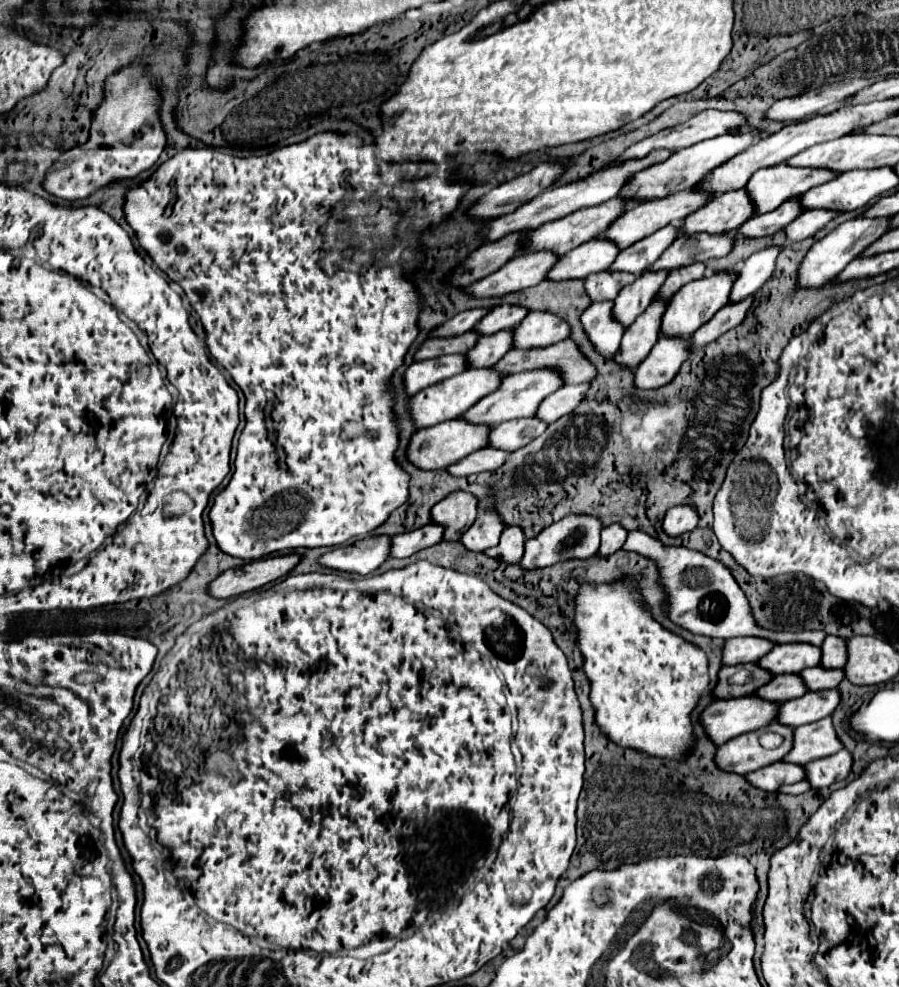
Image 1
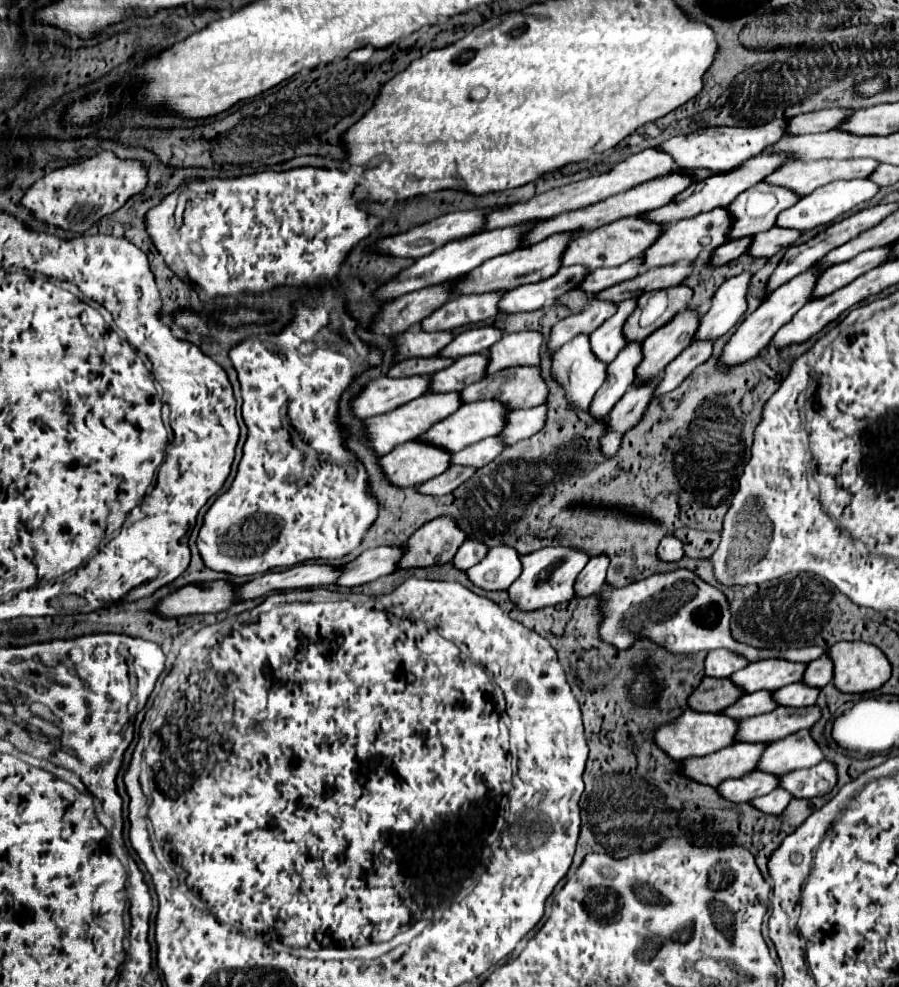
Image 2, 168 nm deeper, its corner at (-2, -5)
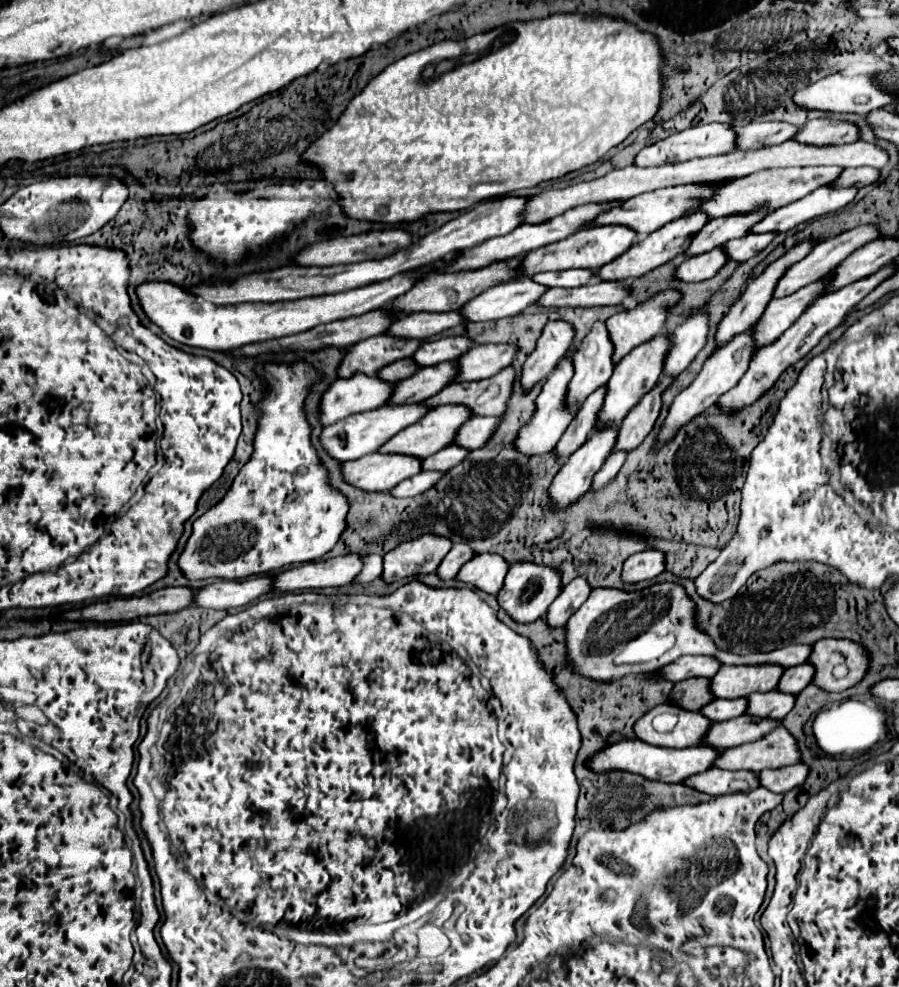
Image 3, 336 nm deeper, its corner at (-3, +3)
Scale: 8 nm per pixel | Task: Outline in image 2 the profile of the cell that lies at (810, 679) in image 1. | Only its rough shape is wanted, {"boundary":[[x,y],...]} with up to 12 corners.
{"boundary":[[803,681],[775,691],[775,701],[787,707],[817,703],[819,687]]}

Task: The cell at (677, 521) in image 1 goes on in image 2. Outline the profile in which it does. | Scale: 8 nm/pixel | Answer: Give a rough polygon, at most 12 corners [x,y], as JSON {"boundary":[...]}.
{"boundary":[[673,535],[661,539],[657,553],[663,561],[683,557],[683,541]]}

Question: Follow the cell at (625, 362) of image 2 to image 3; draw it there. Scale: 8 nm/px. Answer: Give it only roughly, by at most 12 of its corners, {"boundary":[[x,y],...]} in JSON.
{"boundary":[[604,389],[592,393],[554,449],[570,457],[588,441],[596,425]]}

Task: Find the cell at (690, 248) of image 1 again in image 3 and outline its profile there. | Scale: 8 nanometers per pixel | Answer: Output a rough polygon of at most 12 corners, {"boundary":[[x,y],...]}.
{"boundary":[[616,281],[546,289],[540,307],[620,305],[630,295]]}

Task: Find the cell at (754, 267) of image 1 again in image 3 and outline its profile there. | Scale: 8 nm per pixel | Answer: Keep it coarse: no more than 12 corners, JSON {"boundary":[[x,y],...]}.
{"boundary":[[708,315],[670,333],[664,375],[678,377],[704,347]]}

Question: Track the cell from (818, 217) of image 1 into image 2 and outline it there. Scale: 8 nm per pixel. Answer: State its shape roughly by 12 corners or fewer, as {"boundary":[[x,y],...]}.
{"boundary":[[771,227],[753,237],[749,253],[771,257],[803,231]]}

